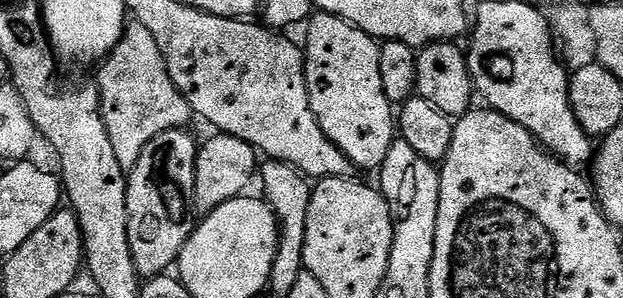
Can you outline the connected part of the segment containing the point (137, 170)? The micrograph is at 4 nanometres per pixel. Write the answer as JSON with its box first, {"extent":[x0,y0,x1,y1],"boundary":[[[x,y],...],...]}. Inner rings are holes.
{"extent":[127,128,198,277],"boundary":[[[183,128],[166,130],[155,136],[145,146],[138,162],[127,173],[128,197],[128,237],[130,238],[130,254],[133,256],[133,264],[141,277],[158,276],[169,271],[168,268],[177,263],[180,251],[184,243],[188,241],[194,227],[193,209],[190,205],[194,201],[194,170],[196,169],[196,153],[198,140],[191,136],[191,131]]]}

